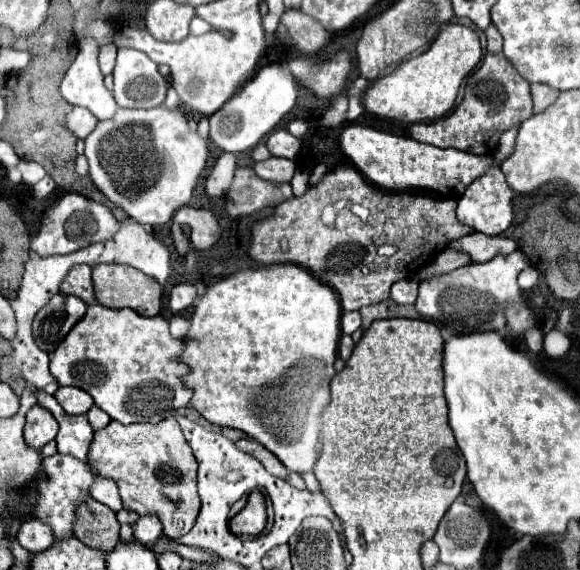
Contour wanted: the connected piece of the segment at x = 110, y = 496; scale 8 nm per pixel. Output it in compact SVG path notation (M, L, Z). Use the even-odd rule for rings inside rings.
M89 466L89 470L93 472L93 484L91 484L91 496L95 500L99 500L101 504L109 506L111 510L121 510L123 504L121 504L121 496L119 496L119 490L117 490L117 484L111 480L111 478L101 478L95 468Z

